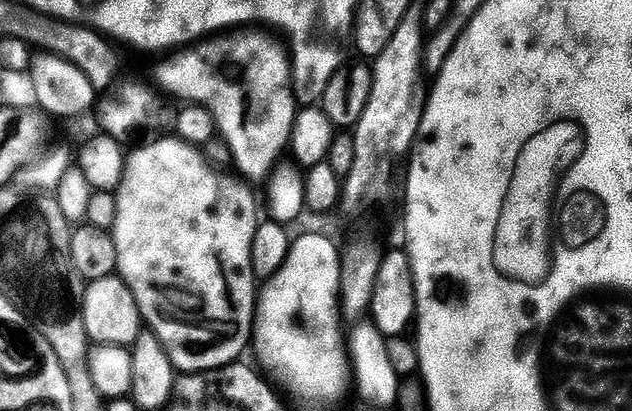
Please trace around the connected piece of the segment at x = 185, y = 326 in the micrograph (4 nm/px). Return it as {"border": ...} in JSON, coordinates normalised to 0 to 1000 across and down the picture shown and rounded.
{"border":[[[275,328],[253,331],[253,343],[241,353],[226,353],[199,375],[195,428],[187,433],[188,462],[180,462],[184,489],[182,543],[172,564],[182,584],[185,606],[185,640],[182,642],[187,672],[210,708],[210,727],[217,727],[217,747],[226,769],[231,798],[237,803],[253,844],[266,864],[266,873],[285,910],[329,908],[339,898],[354,898],[358,888],[370,888],[380,876],[384,847],[392,847],[394,822],[400,810],[400,774],[407,730],[407,676],[397,657],[397,611],[400,606],[400,572],[413,545],[413,504],[389,470],[386,443],[377,428],[364,431],[359,421],[345,421],[337,404],[328,401],[316,365],[304,353],[301,341],[285,338]]]}

